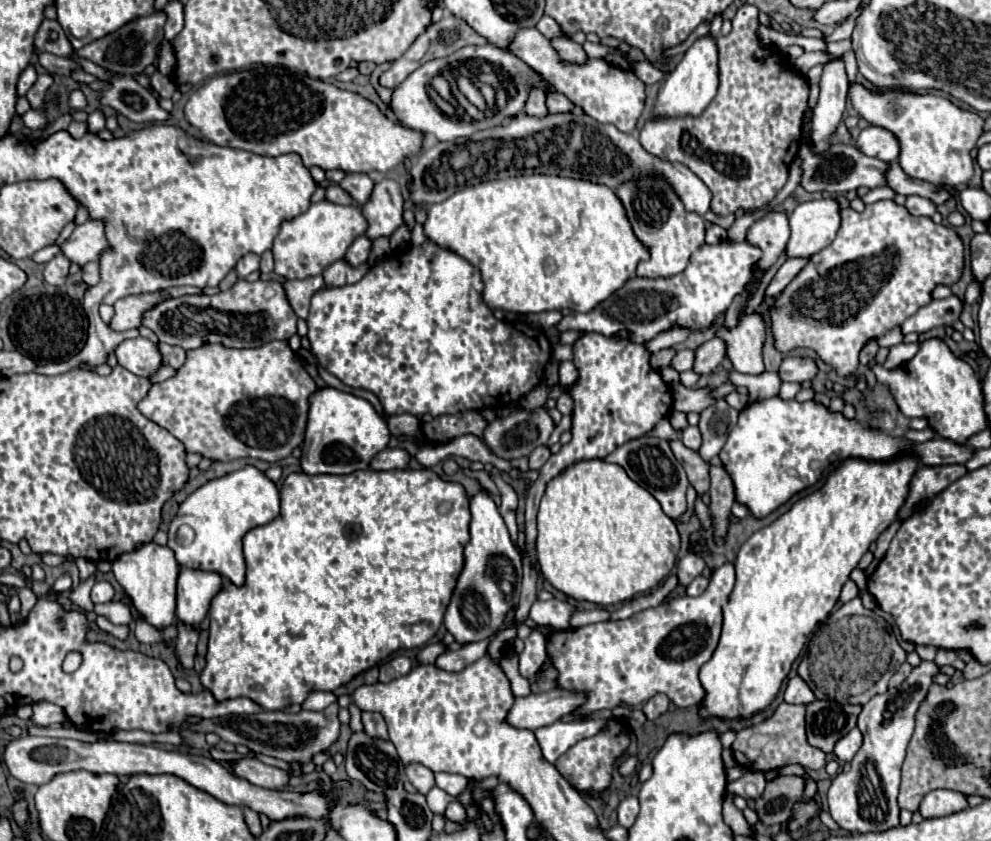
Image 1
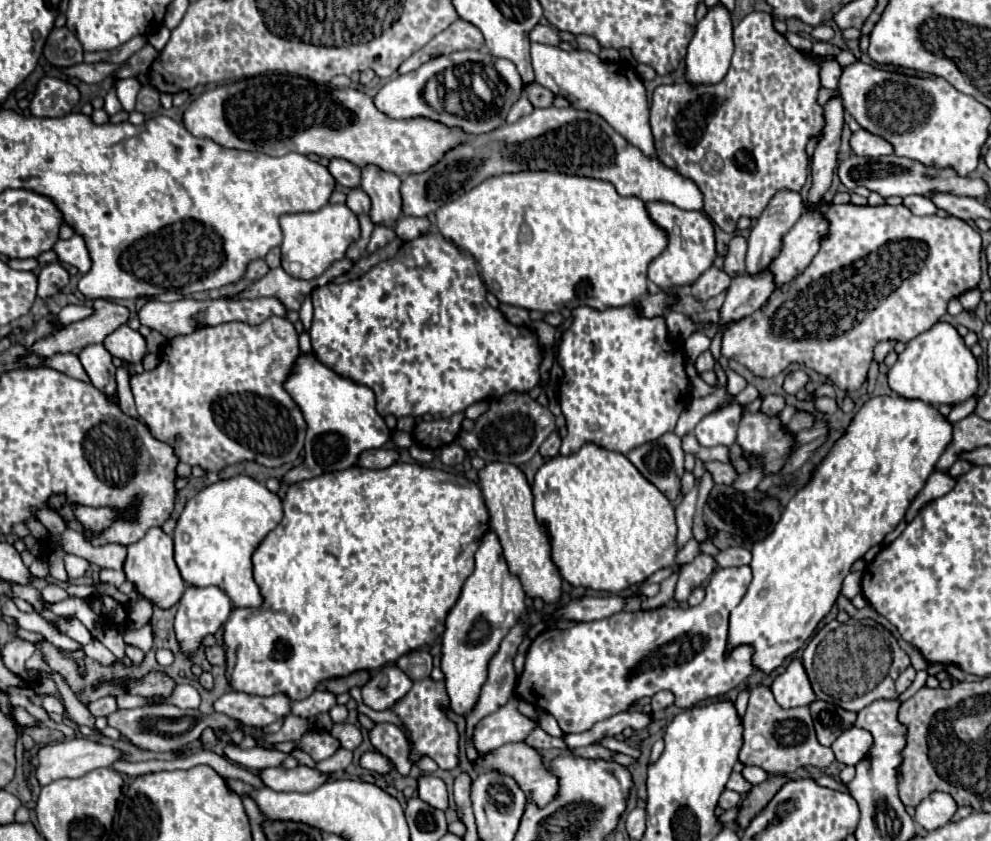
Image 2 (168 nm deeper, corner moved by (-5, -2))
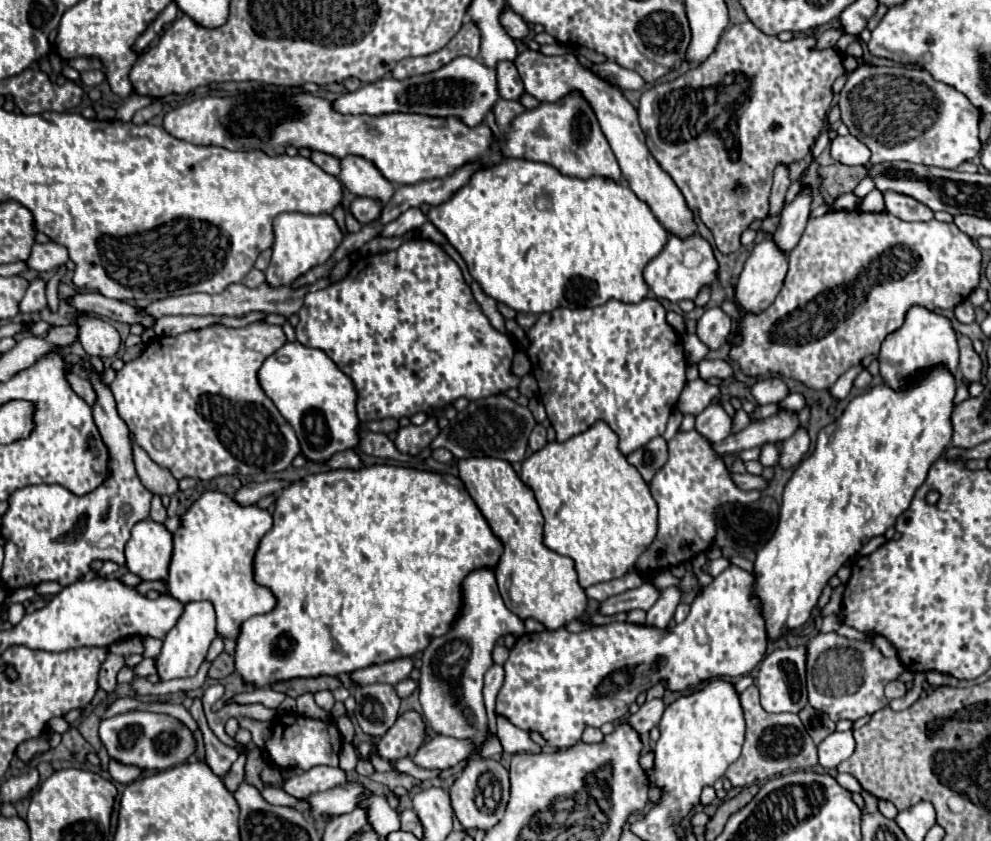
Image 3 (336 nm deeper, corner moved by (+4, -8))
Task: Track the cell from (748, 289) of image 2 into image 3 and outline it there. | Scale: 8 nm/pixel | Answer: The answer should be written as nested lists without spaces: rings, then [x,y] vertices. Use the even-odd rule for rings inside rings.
[[[712,307],[706,309],[704,315],[698,319],[696,335],[710,349],[718,349],[722,343],[726,343],[730,331],[732,331],[732,319],[720,307]]]

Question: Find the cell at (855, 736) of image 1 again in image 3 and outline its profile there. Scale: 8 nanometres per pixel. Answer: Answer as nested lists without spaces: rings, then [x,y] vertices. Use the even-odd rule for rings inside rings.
[[[834,731],[832,735],[828,735],[820,745],[818,745],[818,759],[820,765],[826,769],[834,769],[838,767],[838,763],[846,761],[856,749],[852,731]]]

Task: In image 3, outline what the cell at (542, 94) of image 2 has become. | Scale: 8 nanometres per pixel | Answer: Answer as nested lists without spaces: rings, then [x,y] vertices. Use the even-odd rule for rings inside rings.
[[[512,61],[498,63],[496,65],[496,73],[498,73],[498,91],[500,91],[500,97],[520,101],[520,97],[526,93],[526,89],[522,87],[522,79],[520,79],[514,63]]]

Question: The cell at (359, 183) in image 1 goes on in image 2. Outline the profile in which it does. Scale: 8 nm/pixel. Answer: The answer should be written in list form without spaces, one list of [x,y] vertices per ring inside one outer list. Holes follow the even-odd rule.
[[[331,159],[329,161],[329,171],[331,175],[337,179],[339,185],[343,187],[359,187],[359,177],[361,177],[361,169],[357,165],[353,165],[351,161],[345,159]]]

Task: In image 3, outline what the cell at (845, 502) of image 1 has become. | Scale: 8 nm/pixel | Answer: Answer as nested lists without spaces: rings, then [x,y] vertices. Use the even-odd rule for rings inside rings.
[[[934,367],[920,373],[918,379],[912,379],[900,391],[880,385],[854,397],[842,417],[818,433],[814,453],[796,467],[784,487],[778,527],[766,547],[756,553],[752,569],[752,595],[760,601],[768,641],[778,641],[796,627],[802,627],[810,619],[812,609],[818,605],[824,587],[850,559],[850,555],[856,555],[872,537],[884,535],[886,529],[896,523],[898,515],[910,507],[910,501],[916,489],[924,483],[930,465],[938,461],[950,445],[954,393],[954,375],[944,367]]]

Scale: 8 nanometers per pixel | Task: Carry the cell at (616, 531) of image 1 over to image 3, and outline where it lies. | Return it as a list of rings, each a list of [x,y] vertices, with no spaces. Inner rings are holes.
[[[602,421],[586,433],[532,453],[522,463],[520,479],[534,491],[544,515],[544,543],[574,561],[584,589],[630,573],[638,555],[654,541],[658,509],[650,489],[618,451],[616,433]]]

